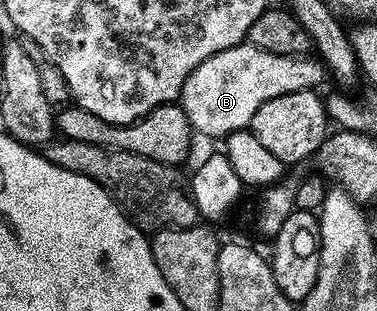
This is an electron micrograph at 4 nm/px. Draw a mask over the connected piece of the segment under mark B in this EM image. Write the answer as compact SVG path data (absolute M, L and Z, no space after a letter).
M244 42L208 57L199 68L195 68L184 82L179 105L196 133L199 131L219 140L233 131L250 127L255 112L267 100L316 89L324 78L327 78L326 66L316 57L279 55Z

